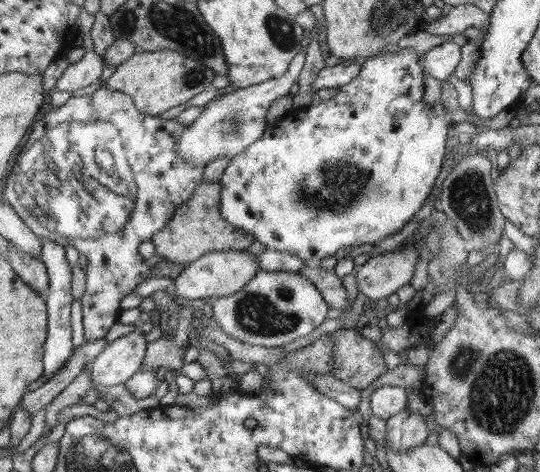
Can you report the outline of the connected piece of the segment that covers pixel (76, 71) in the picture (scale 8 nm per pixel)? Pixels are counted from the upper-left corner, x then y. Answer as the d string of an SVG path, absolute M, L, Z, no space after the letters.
M91 33L82 34L79 44L85 47L86 52L81 60L69 64L61 74L61 78L57 80L55 87L59 91L72 93L77 89L97 83L101 77L105 65L103 59L94 52Z

